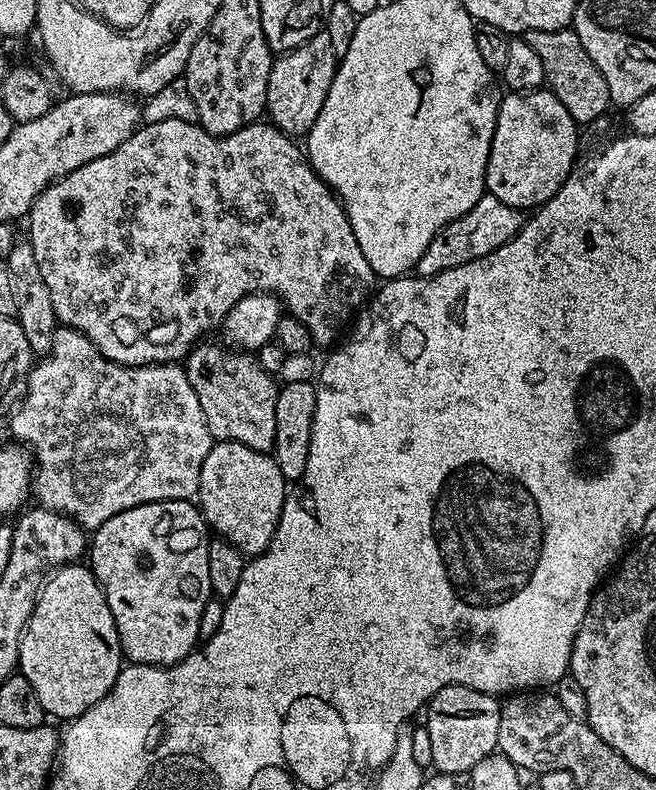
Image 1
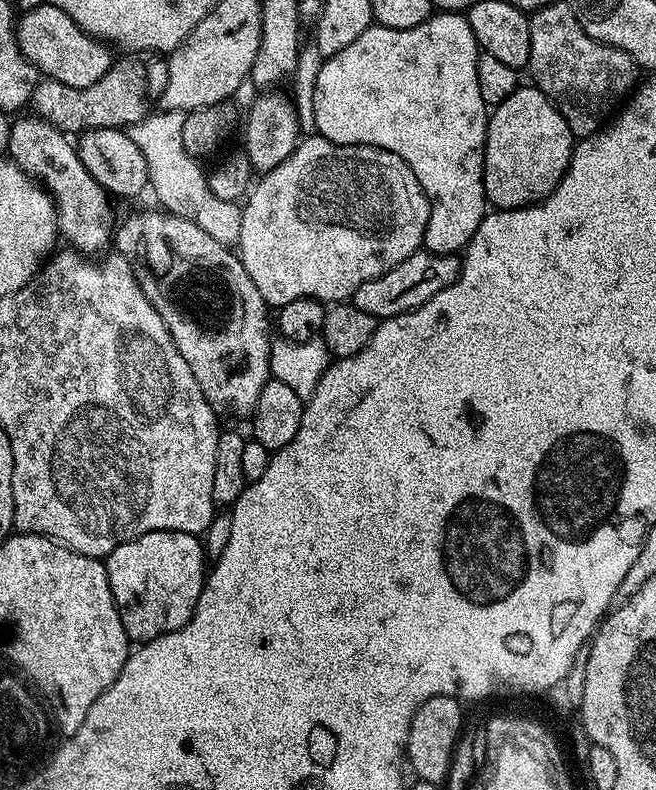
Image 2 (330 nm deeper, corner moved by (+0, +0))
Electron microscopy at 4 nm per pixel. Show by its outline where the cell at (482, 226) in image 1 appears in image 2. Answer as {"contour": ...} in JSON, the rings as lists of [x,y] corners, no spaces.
{"contour":[[[421,250],[406,258],[406,262],[394,266],[394,270],[378,278],[370,278],[370,282],[362,282],[362,286],[358,286],[356,293],[350,297],[350,303],[358,306],[358,310],[366,310],[366,314],[377,318],[409,312],[430,302],[434,294],[446,290],[446,286],[454,283],[460,276],[461,263],[461,257],[456,254],[447,256],[441,252]]]}

